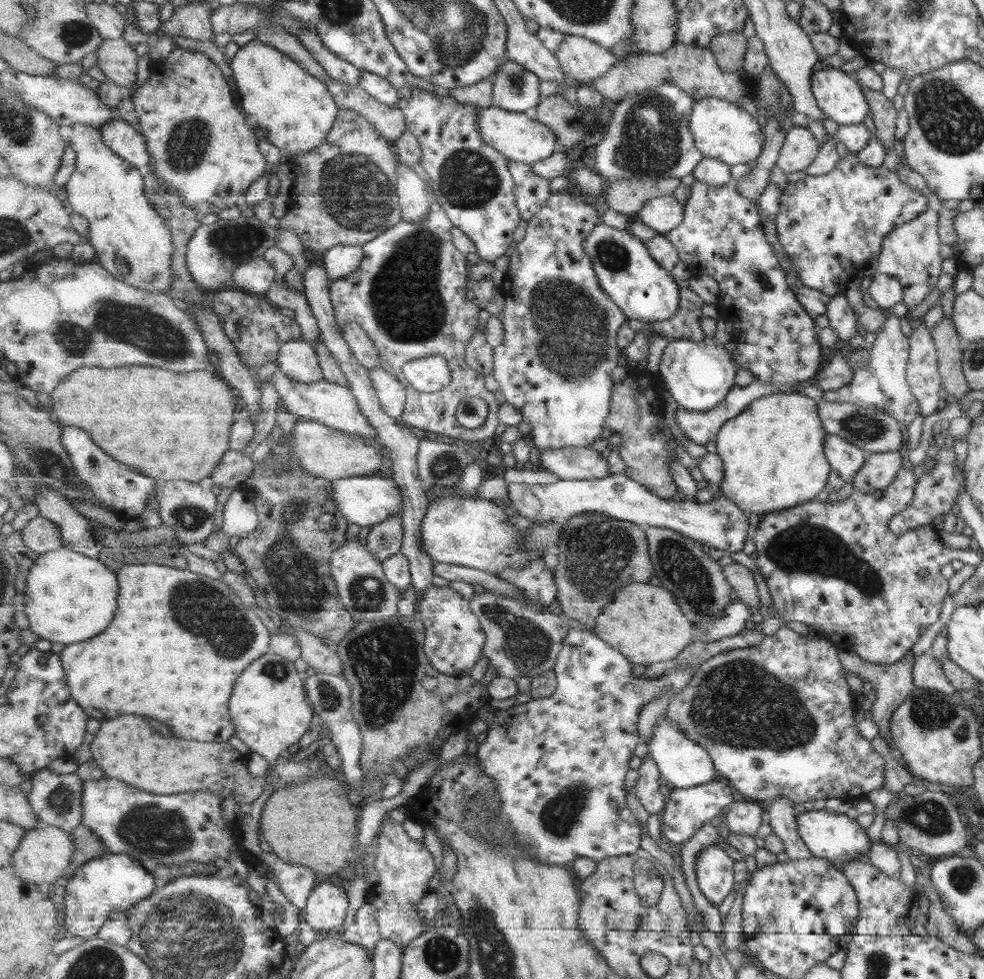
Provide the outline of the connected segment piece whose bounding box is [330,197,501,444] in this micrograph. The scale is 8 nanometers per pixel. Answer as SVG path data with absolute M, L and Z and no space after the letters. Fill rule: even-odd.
M433 197L430 205L430 213L423 220L418 220L418 222L402 220L393 228L387 229L375 241L367 242L363 247L364 257L358 270L346 277L332 280L330 295L337 317L336 326L343 331L346 324L358 322L378 348L382 367L387 372L394 374L406 386L406 410L400 420L413 428L421 428L427 432L437 432L437 434L457 438L457 443L475 443L478 440L487 440L487 438L495 436L497 426L499 426L501 404L495 399L494 392L489 392L485 388L483 375L468 365L466 348L474 338L475 332L478 332L477 324L479 324L481 308L475 300L467 300L470 269L467 268L466 254L455 247L452 236L454 224L436 198ZM423 357L439 359L443 365L446 365L450 375L449 386L434 393L421 392L411 386L405 379L404 364ZM470 396L482 398L488 405L488 415L484 423L476 428L465 428L455 418L459 402Z

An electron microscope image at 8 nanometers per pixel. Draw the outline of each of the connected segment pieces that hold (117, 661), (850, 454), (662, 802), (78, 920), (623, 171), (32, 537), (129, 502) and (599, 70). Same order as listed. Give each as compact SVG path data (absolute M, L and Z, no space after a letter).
M130 564L119 569L117 574L119 574L121 596L119 596L119 614L111 622L111 628L107 627L107 632L103 632L103 636L95 636L95 640L87 640L87 644L69 644L61 652L62 663L66 669L68 684L74 699L82 705L91 719L113 720L123 714L139 714L139 716L155 718L171 726L171 730L177 736L187 738L187 740L201 740L201 742L215 740L215 742L227 743L229 738L237 734L237 729L235 729L234 722L231 722L231 714L229 714L229 698L231 698L233 686L249 664L253 664L255 660L271 652L270 644L273 634L270 624L257 609L245 606L245 602L223 580L191 572L188 568L180 570L159 564Z
M830 434L824 436L822 451L830 468L844 481L852 479L866 456L860 448L849 444L839 436Z
M650 748L638 771L639 780L635 786L635 794L638 800L649 814L658 814L662 817L668 800L665 794L659 792L661 790L659 778L662 774L650 752Z
M109 851L103 853L77 868L65 886L64 924L68 935L80 936L85 940L97 937L114 912L128 912L132 906L151 896L156 889L151 869L145 868L137 858Z
M664 82L655 90L639 92L616 103L612 117L602 130L603 140L596 149L594 171L609 182L619 180L635 181L643 176L651 179L683 178L692 174L702 161L702 154L695 149L695 137L691 133L691 116L695 100L682 88Z
M41 514L31 519L21 531L24 543L41 555L63 547L61 528Z
M63 425L62 429L62 443L70 454L78 478L86 482L96 498L116 516L123 520L140 517L147 508L149 498L156 496L158 481L105 452L82 428Z
M565 35L556 55L560 60L560 65L569 76L572 83L590 83L596 78L607 75L619 62L619 58L608 48L597 44L594 40L589 40L584 36L577 35Z

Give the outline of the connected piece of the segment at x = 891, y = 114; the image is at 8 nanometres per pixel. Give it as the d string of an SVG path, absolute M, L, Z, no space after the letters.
M856 80L860 91L865 97L868 108L871 112L873 126L875 127L875 141L886 151L892 149L892 139L895 131L896 111L893 103L885 99L881 91L877 92L863 86L859 80Z

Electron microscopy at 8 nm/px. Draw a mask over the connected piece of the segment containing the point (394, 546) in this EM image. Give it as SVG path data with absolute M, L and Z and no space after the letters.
M393 515L371 528L366 538L366 547L377 560L383 562L401 552L403 539L402 515Z

